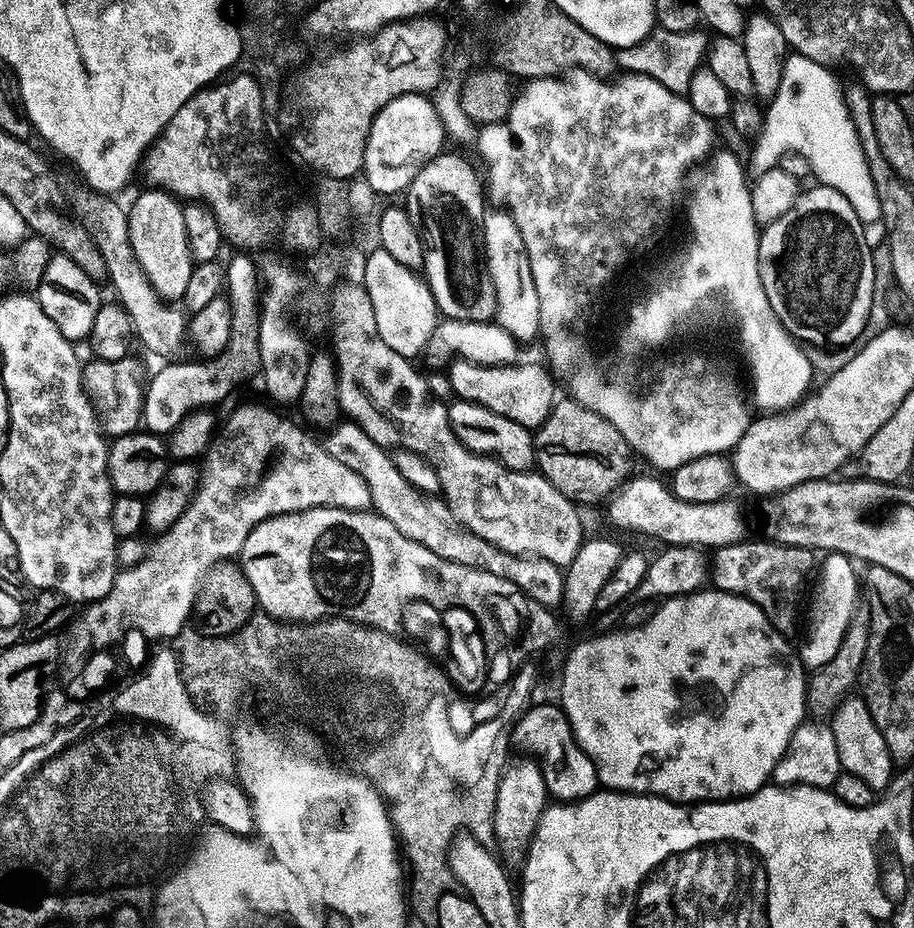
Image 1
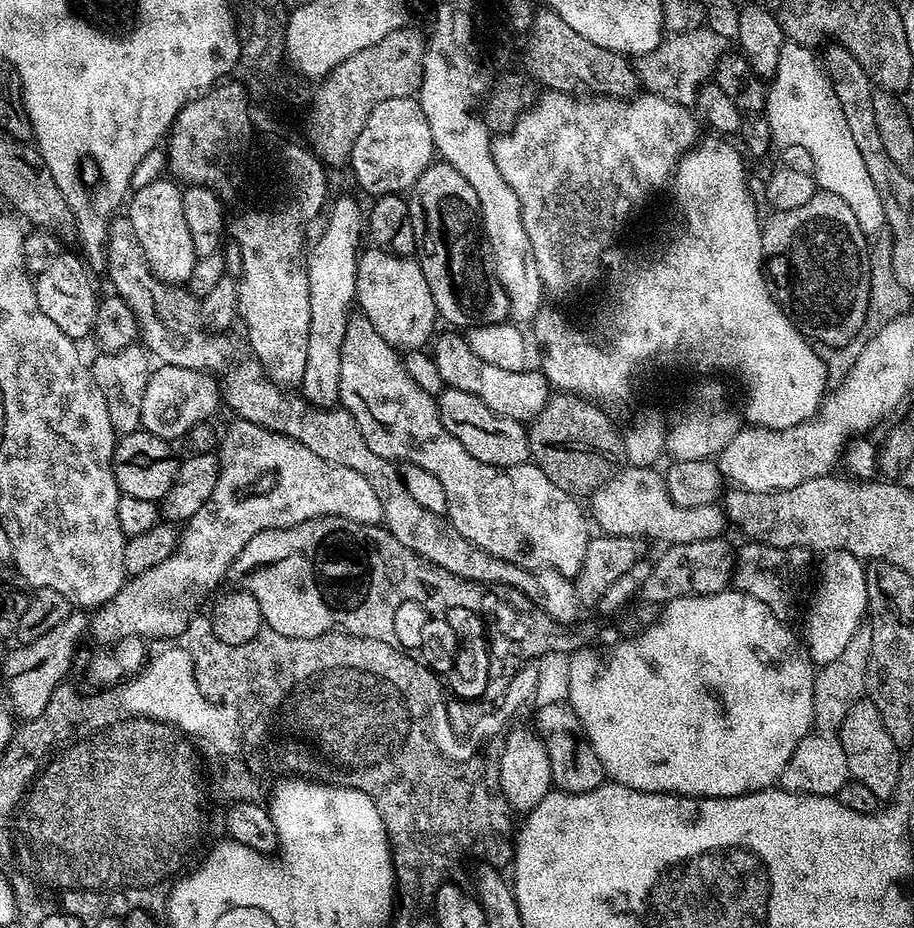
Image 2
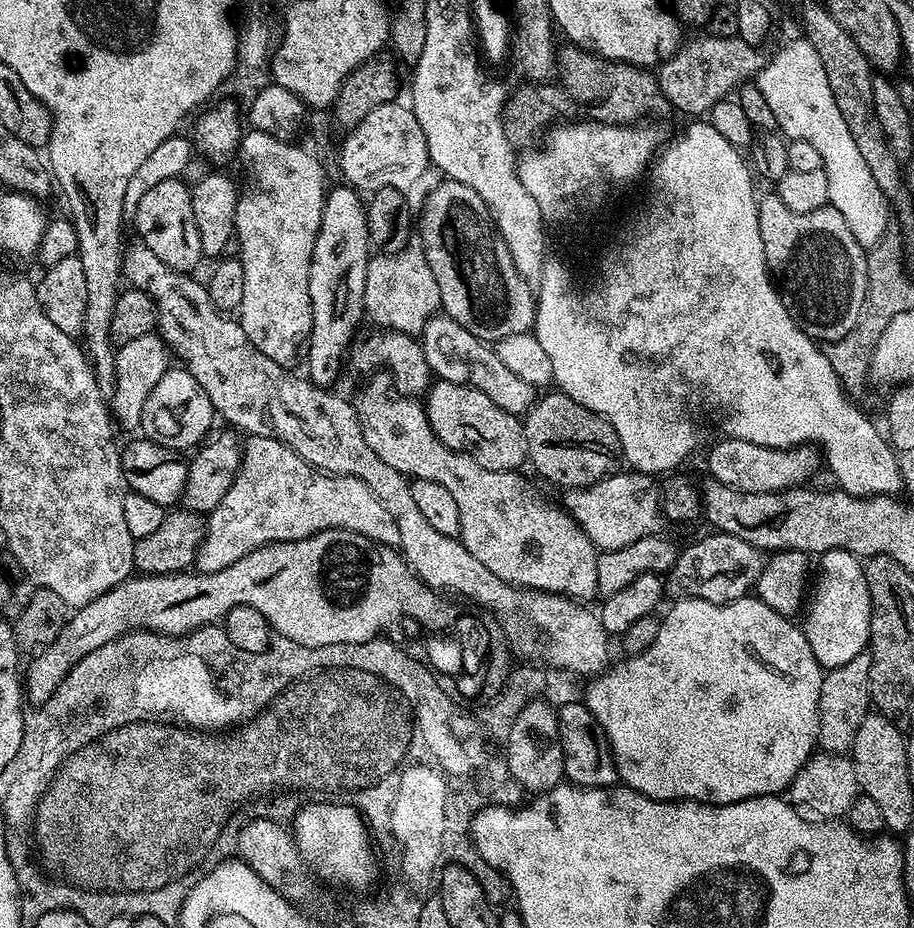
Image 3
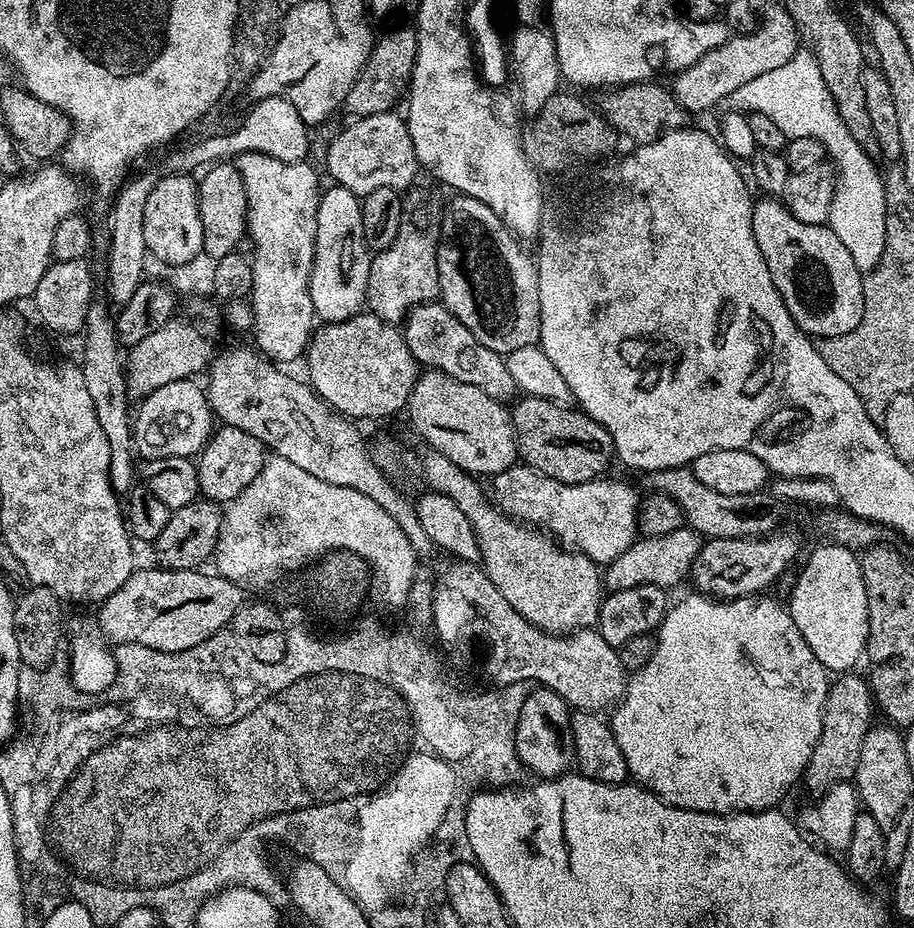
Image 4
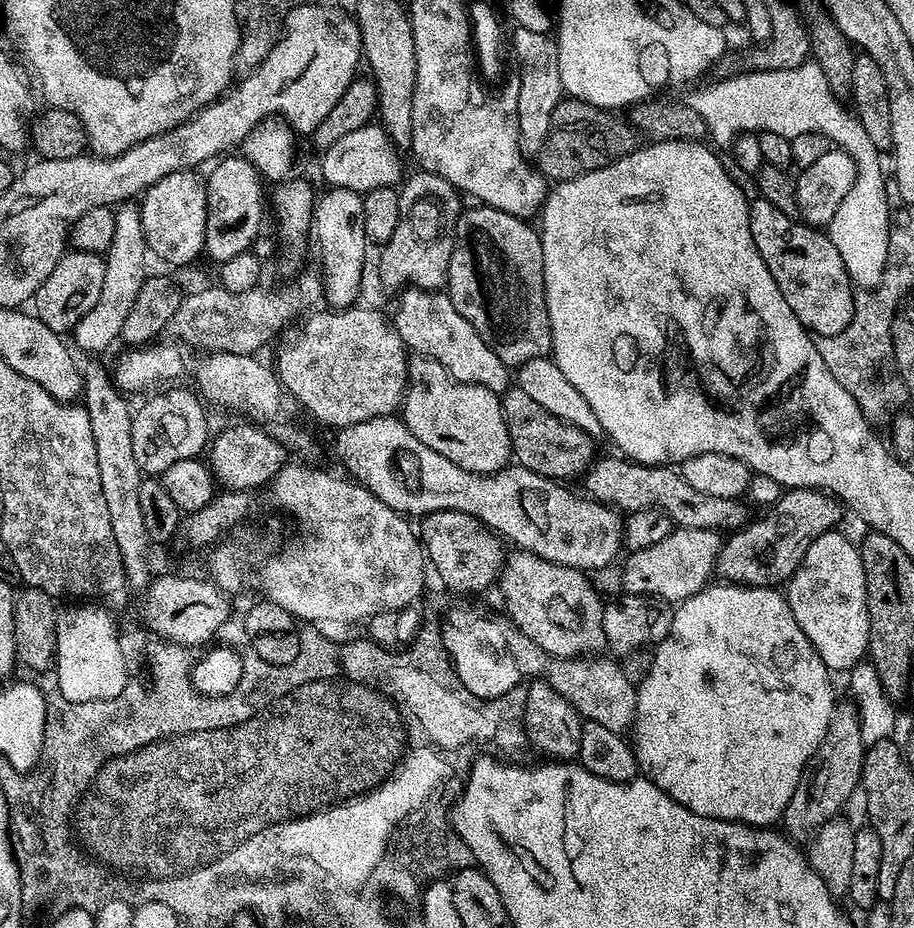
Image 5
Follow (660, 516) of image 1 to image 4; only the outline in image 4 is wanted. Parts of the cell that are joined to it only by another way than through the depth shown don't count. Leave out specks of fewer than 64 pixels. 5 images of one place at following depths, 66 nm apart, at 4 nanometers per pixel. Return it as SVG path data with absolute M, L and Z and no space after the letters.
M515 464L491 479L493 503L505 515L540 530L545 530L557 544L590 558L597 566L606 566L638 539L640 494L628 484L603 476L586 483L566 484L536 472L525 464Z

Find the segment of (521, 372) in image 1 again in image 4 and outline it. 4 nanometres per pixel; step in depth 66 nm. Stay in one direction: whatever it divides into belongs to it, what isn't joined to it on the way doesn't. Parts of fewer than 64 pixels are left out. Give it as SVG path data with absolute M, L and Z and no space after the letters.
M443 303L419 304L408 313L402 324L402 331L406 346L417 365L446 374L458 382L478 386L482 394L501 402L511 401L517 395L518 389L505 357L479 344L474 334L470 334L470 330L466 330L466 326L462 326L462 322L454 318L454 314L450 314Z

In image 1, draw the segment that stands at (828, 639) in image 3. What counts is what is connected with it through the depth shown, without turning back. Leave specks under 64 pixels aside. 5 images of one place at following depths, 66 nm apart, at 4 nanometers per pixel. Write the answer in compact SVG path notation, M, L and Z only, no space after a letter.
M841 552L827 553L819 565L818 579L815 581L814 591L810 596L810 607L806 612L806 632L808 628L808 637L805 638L804 645L799 645L798 648L800 662L804 665L805 669L815 670L826 666L826 662L830 662L830 658L834 658L834 654L838 654L838 646L842 646L842 638L846 638L846 630L850 626L850 618L856 612L858 603L858 597L856 595L859 592L861 595L862 592L862 584L858 579L858 572L856 576L855 567L857 568L857 565L849 557L843 556Z

